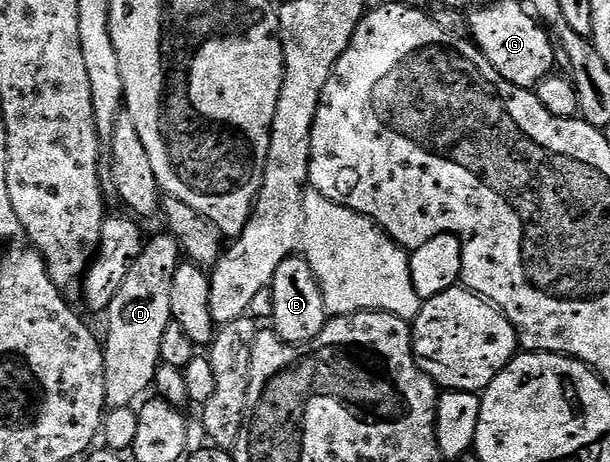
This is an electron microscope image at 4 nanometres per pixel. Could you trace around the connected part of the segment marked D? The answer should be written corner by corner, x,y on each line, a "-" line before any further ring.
169,233
162,234
156,239
148,238
144,242
141,257
133,261
121,289
117,289
117,297
113,297
113,301
107,306
105,312
107,339
105,335
103,356
105,357
105,397
108,408
138,404
144,398
142,395
152,390
155,374
161,366
161,339
165,337
167,326
173,322
171,318
173,273
179,268
181,262
181,248
178,241

